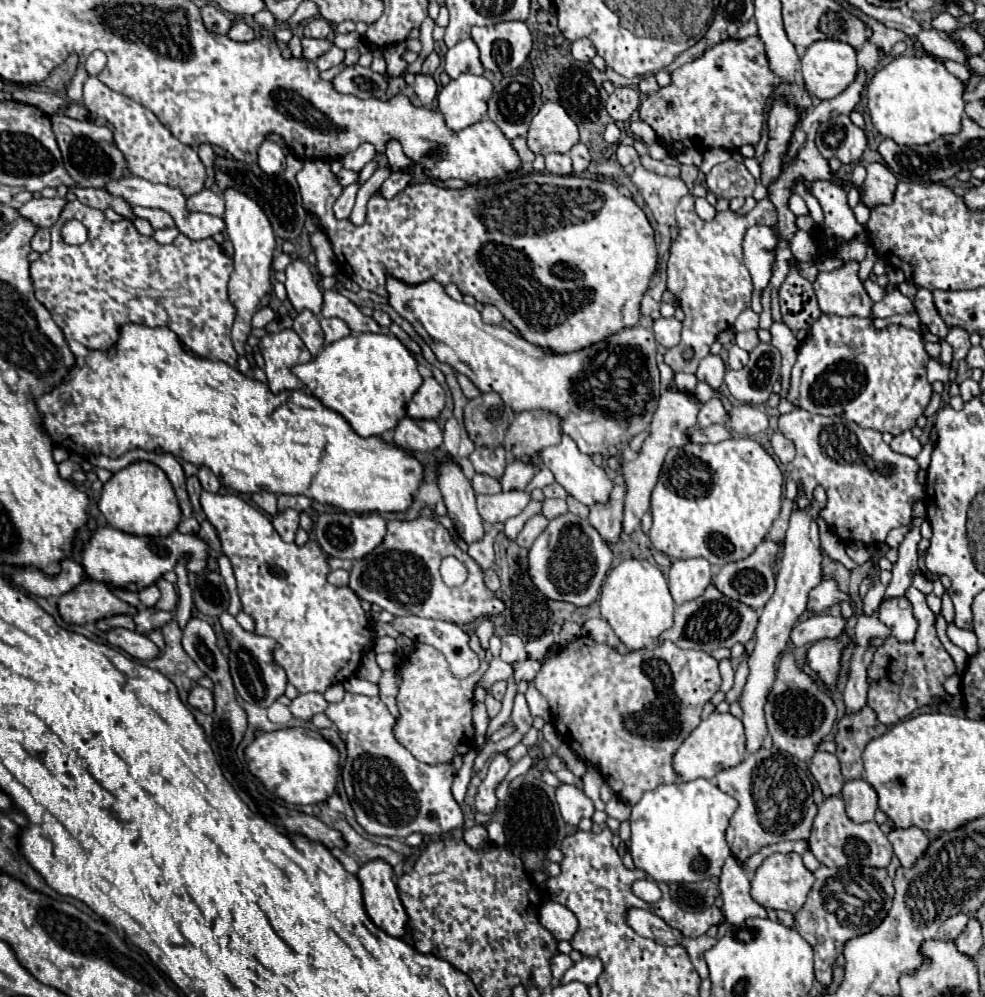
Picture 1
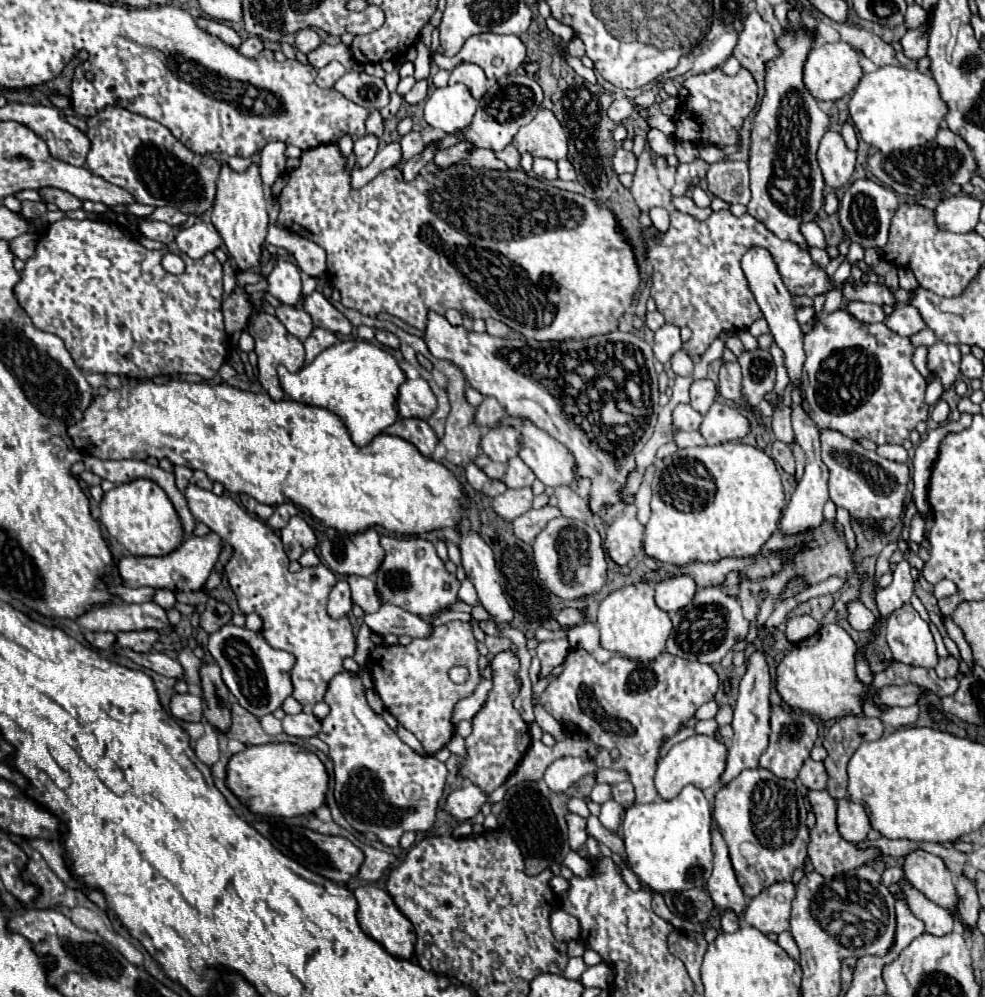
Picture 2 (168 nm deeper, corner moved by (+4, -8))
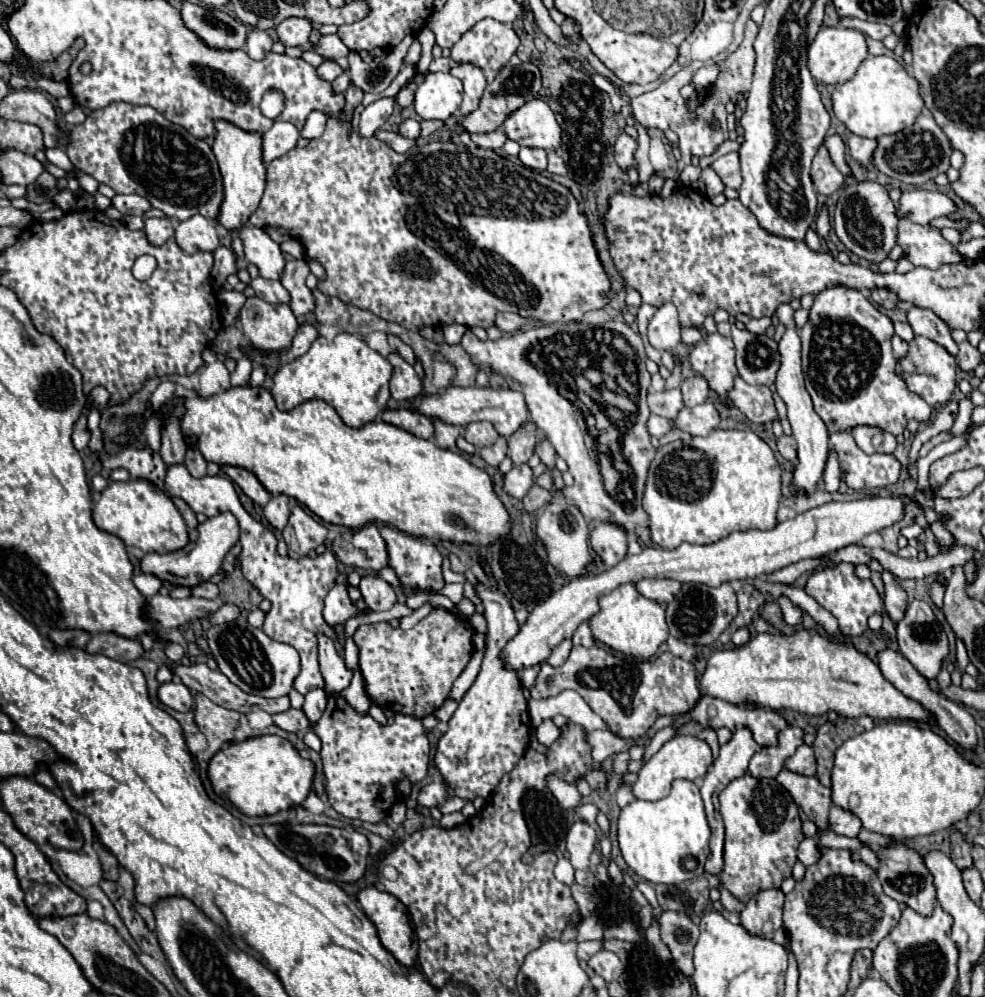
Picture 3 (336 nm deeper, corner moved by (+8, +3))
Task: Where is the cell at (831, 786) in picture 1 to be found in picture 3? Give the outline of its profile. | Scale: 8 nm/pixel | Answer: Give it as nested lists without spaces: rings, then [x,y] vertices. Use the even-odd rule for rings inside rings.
[[[800,745],[792,757],[786,759],[784,769],[794,771],[798,775],[814,775],[816,773],[816,759],[814,751],[808,745]]]

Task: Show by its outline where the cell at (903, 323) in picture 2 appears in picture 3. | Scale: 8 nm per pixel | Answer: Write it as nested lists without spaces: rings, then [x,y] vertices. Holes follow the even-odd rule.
[[[912,307],[908,311],[908,323],[912,325],[916,335],[922,335],[922,337],[936,341],[938,345],[942,345],[954,357],[958,355],[958,345],[954,343],[954,339],[950,335],[950,327],[934,311]]]

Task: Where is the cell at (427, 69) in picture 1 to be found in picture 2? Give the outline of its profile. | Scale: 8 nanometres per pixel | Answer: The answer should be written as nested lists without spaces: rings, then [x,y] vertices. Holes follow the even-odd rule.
[[[424,78],[424,80],[418,80],[404,98],[408,104],[418,104],[426,96],[426,92],[428,92],[428,80]]]

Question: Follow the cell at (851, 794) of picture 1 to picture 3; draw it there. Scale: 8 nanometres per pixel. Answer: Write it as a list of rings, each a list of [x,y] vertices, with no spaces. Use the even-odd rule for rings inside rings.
[[[832,805],[830,815],[828,815],[828,827],[830,827],[836,835],[858,837],[858,831],[860,831],[862,823],[860,823],[860,819],[854,817],[850,811],[844,811],[844,809]]]

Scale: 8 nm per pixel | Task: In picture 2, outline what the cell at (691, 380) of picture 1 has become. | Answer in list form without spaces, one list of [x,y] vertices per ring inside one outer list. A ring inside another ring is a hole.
[[[680,404],[680,406],[674,408],[672,418],[674,418],[674,424],[680,430],[692,432],[692,430],[698,430],[700,428],[700,418],[704,418],[704,416],[698,410],[692,410],[692,406],[689,404]]]

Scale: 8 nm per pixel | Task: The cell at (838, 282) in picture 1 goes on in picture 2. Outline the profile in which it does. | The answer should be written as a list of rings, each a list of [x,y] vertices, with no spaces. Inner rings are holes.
[[[846,302],[844,310],[848,310],[856,320],[864,324],[874,324],[874,322],[884,322],[886,314],[880,306],[876,304],[866,304],[866,302]]]

